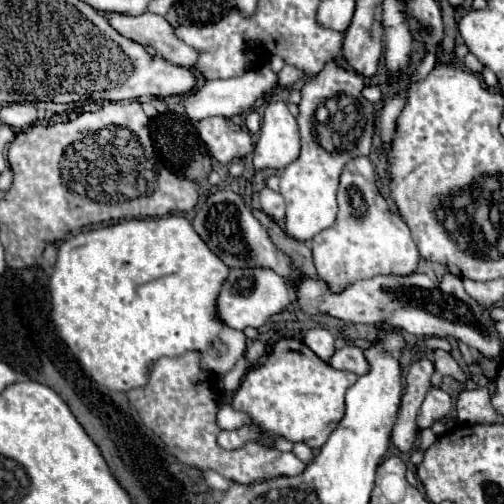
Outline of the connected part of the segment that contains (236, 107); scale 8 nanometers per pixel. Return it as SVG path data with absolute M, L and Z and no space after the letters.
M266 66L254 68L244 72L242 76L236 78L226 78L226 80L208 80L206 84L200 84L194 92L190 92L190 96L182 96L182 102L186 106L186 114L192 120L204 120L208 116L224 116L224 118L232 118L236 114L244 114L248 112L256 100L264 98L266 94L270 94L274 88L278 88L278 74L272 72Z

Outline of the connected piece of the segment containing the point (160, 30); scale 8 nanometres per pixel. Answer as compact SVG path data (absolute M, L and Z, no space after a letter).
M144 12L142 16L136 18L122 14L104 14L104 16L122 36L144 46L154 46L160 56L164 56L174 64L196 68L198 50L180 40L174 28L162 16L152 12Z

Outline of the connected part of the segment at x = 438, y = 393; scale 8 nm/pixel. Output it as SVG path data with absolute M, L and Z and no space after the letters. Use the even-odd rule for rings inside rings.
M430 388L420 408L420 428L428 428L436 420L444 418L448 412L446 406L448 406L448 394L442 388Z

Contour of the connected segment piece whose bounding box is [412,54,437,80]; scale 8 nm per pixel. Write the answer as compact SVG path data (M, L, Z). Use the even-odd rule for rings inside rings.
M426 54L424 60L422 60L422 66L416 70L416 74L412 76L412 80L422 80L434 66L436 66L437 58L436 54Z

